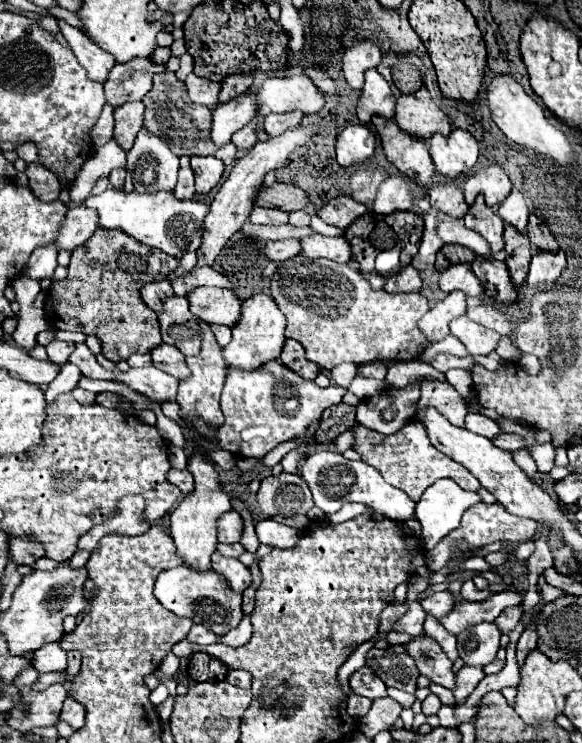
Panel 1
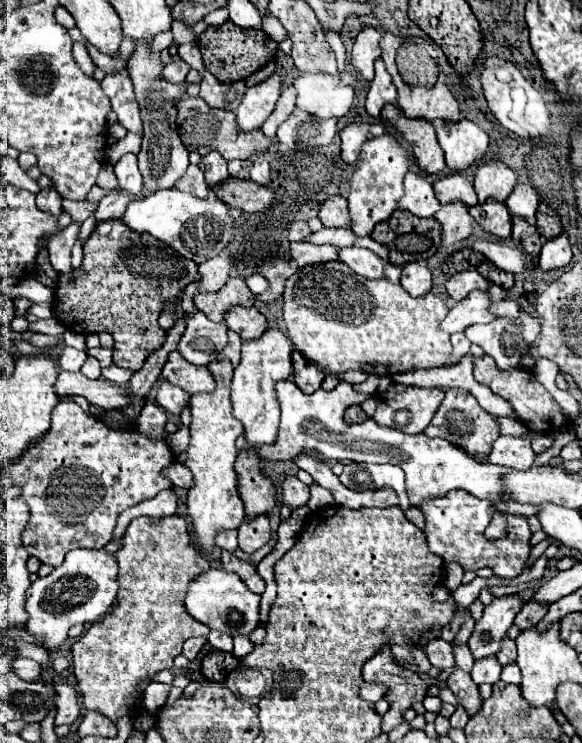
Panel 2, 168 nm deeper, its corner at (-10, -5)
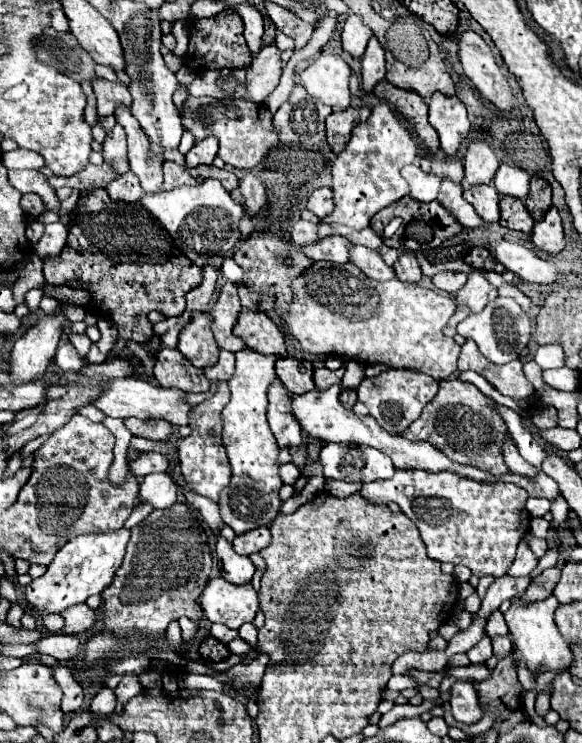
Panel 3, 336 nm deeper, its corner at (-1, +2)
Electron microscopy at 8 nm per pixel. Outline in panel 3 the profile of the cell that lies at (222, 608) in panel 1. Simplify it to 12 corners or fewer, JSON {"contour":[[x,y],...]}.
{"contour":[[221,576],[197,602],[209,622],[239,630],[259,608],[251,584]]}

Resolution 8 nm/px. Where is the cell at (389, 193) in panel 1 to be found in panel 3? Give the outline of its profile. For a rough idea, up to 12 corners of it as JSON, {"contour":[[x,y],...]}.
{"contour":[[417,164],[401,168],[409,196],[417,202],[437,198],[441,178]]}

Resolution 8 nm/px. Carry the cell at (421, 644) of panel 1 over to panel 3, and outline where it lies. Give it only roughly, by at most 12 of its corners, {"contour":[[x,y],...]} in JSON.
{"contour":[[457,680],[451,686],[453,718],[473,724],[481,718],[475,688]]}

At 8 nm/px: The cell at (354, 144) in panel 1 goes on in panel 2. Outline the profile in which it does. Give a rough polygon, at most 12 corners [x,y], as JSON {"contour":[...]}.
{"contour":[[368,123],[340,131],[342,159],[356,163],[362,143],[372,139]]}

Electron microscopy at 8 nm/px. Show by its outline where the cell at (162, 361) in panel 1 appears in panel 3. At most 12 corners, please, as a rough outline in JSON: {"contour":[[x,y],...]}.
{"contour":[[163,346],[155,380],[163,388],[207,392],[209,380],[179,350]]}

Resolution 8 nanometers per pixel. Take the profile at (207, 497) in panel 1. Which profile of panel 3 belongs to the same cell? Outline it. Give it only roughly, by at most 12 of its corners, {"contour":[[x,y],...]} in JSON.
{"contour":[[227,382],[191,408],[179,442],[187,488],[213,502],[231,482],[221,444]]}

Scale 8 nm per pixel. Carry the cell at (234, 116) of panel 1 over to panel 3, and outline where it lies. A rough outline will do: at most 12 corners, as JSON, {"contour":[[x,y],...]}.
{"contour":[[265,46],[247,68],[245,100],[263,104],[281,76],[281,50]]}

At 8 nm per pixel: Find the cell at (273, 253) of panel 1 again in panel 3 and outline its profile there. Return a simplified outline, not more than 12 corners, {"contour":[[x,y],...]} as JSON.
{"contour":[[327,236],[301,246],[311,260],[349,262],[349,240]]}

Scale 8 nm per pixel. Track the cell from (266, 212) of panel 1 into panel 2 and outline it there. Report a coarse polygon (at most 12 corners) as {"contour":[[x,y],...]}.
{"contour":[[298,221],[290,229],[290,241],[300,243],[310,237],[310,227]]}

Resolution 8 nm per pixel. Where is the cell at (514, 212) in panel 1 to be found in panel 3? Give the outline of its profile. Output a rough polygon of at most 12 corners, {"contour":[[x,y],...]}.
{"contour":[[501,164],[495,188],[503,196],[525,200],[531,176]]}

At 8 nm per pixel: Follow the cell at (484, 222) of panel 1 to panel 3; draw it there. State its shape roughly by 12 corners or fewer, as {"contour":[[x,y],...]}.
{"contour":[[493,184],[463,190],[483,222],[499,222],[499,194]]}

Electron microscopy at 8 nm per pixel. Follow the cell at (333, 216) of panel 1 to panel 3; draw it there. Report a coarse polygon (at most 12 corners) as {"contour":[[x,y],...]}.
{"contour":[[331,188],[309,196],[307,210],[321,220],[333,212]]}

